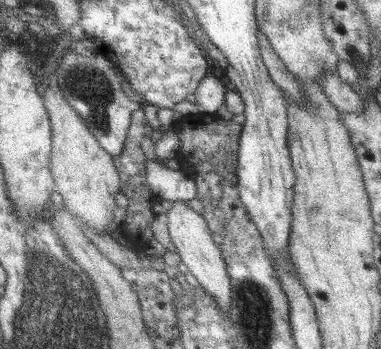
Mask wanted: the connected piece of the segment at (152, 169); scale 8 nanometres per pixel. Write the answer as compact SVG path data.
M148 159L149 185L157 199L175 202L189 202L197 198L197 180L183 170L164 167Z

